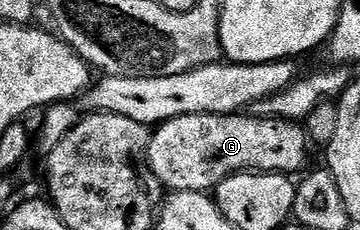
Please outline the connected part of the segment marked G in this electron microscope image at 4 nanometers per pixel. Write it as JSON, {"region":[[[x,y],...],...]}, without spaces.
{"region":[[[189,114],[166,120],[151,132],[147,151],[147,161],[164,189],[177,192],[210,193],[226,176],[237,172],[281,172],[284,174],[302,173],[308,167],[307,159],[313,153],[313,145],[307,139],[307,129],[302,123],[293,120],[268,118],[262,114],[236,114],[226,118],[216,118],[213,114]]]}

